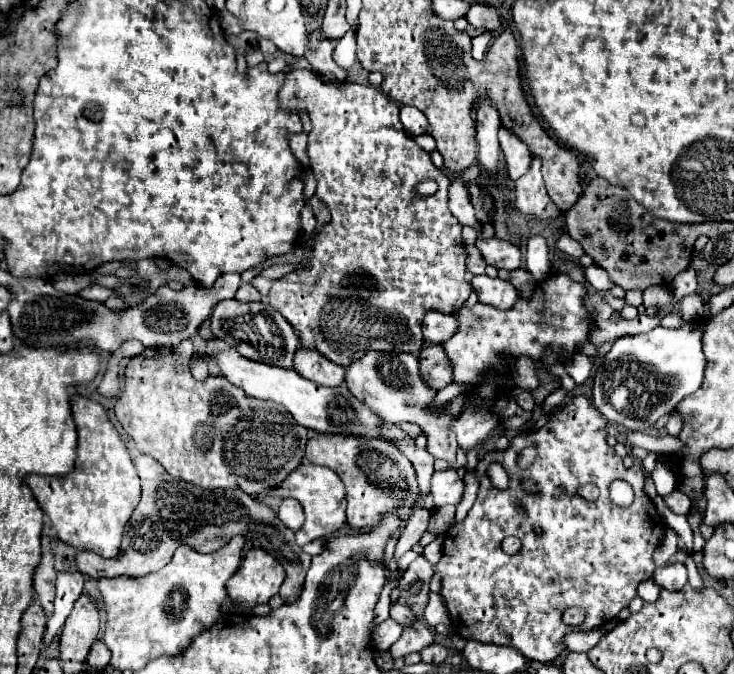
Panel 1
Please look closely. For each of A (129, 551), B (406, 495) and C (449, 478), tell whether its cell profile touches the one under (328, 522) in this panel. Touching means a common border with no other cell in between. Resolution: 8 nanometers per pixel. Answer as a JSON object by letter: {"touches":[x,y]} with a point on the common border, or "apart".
{"A":{"touches":[295,541]},"B":{"touches":[339,478]},"C":"apart"}

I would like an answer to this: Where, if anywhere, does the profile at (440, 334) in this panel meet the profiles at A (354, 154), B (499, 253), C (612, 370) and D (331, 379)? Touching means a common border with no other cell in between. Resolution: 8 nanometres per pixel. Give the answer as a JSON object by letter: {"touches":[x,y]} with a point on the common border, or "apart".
{"A":{"touches":[423,317]},"B":"apart","C":"apart","D":"apart"}

